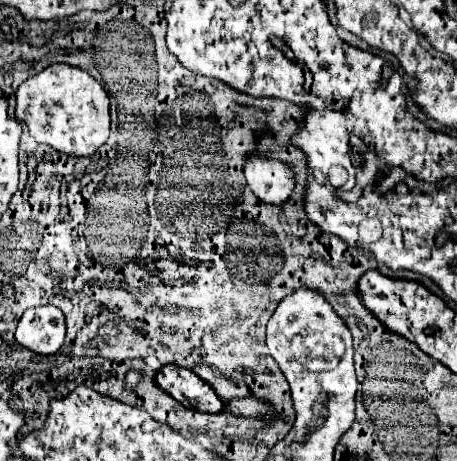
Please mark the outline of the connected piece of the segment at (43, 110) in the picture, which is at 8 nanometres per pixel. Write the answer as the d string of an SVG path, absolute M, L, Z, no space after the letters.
M52 64L44 68L40 74L24 80L16 90L16 118L24 122L30 130L30 136L36 142L48 144L58 152L64 152L68 156L84 158L92 156L110 136L110 100L106 90L84 70L68 66L68 64Z

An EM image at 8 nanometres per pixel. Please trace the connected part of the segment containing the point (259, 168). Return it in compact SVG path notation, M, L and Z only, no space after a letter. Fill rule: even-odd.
M252 158L244 168L252 192L268 204L284 204L294 188L294 174L288 164L268 158Z

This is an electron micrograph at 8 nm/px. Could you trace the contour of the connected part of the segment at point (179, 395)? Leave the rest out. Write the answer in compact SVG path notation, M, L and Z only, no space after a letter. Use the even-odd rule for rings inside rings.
M166 364L156 372L156 386L170 394L174 400L186 408L196 408L200 412L220 412L224 402L200 380L194 372L176 368L176 364Z

